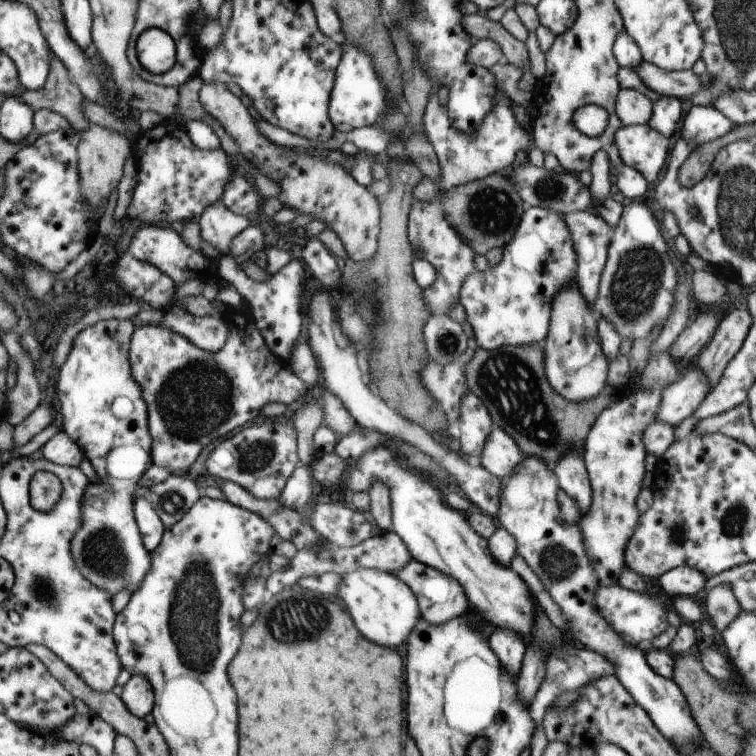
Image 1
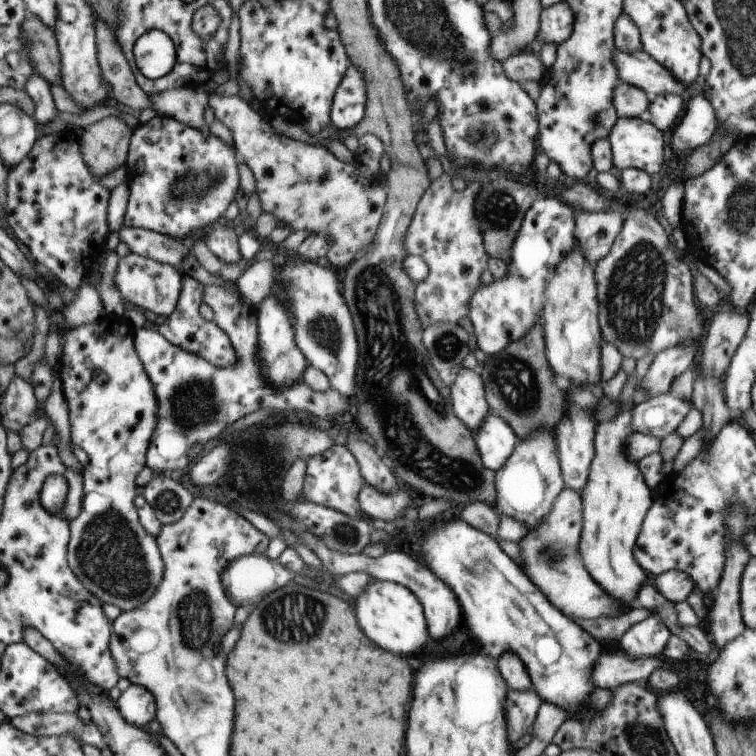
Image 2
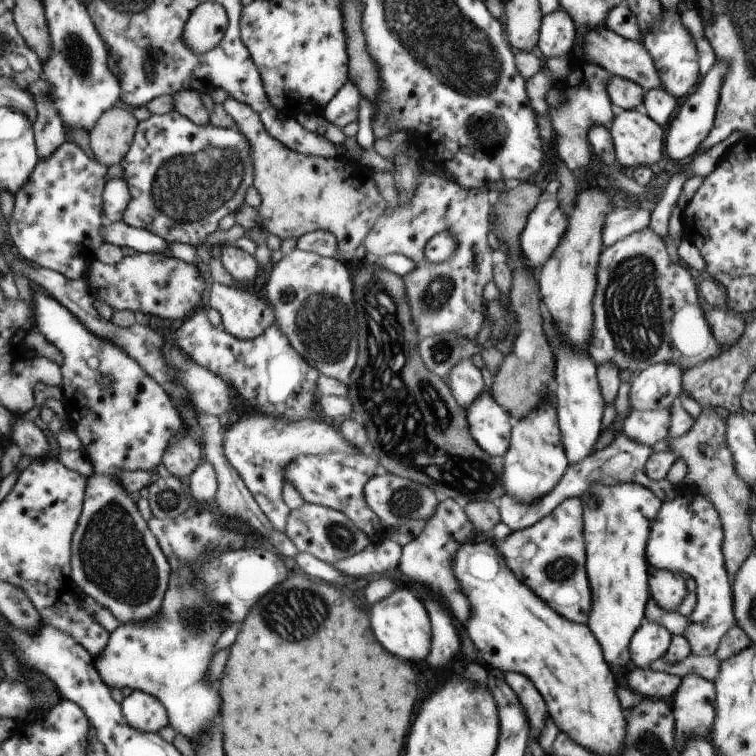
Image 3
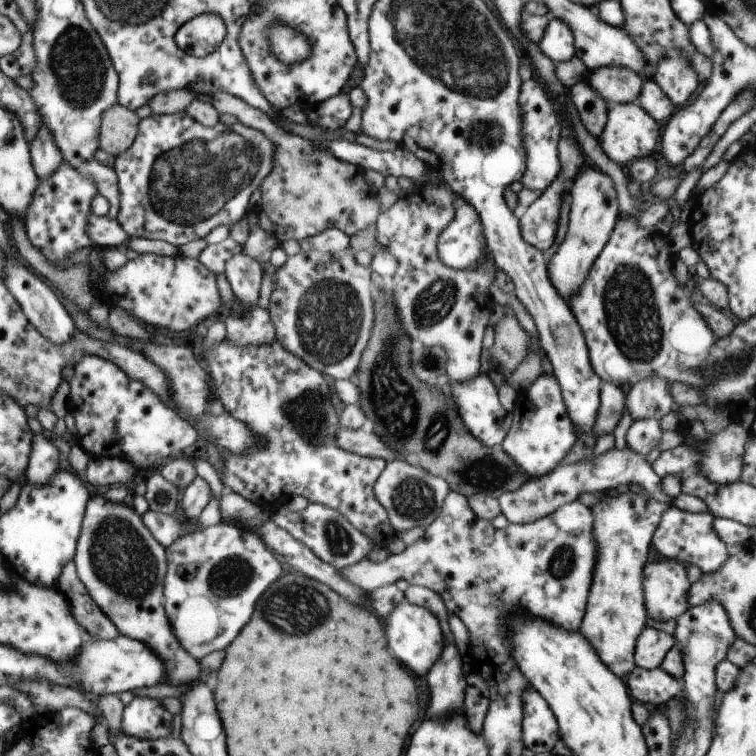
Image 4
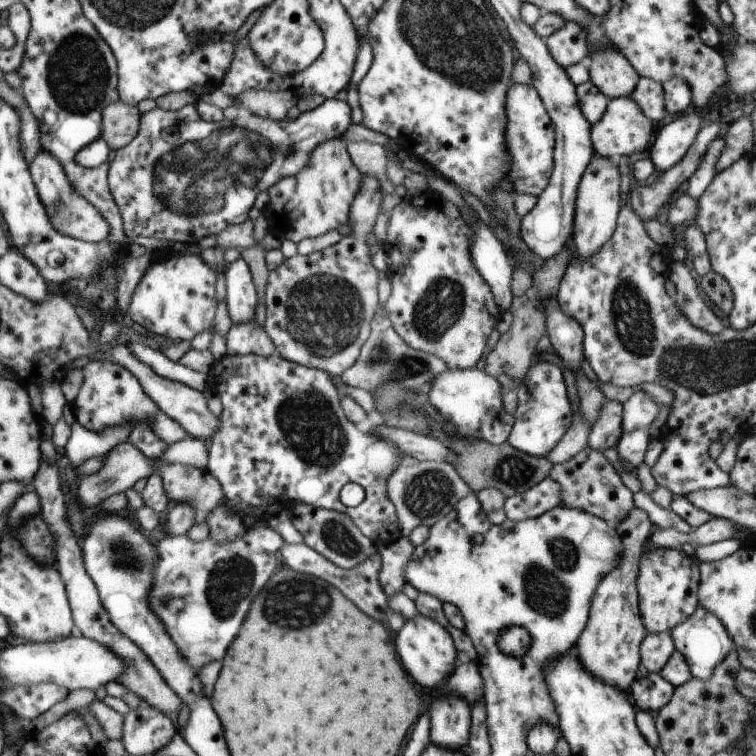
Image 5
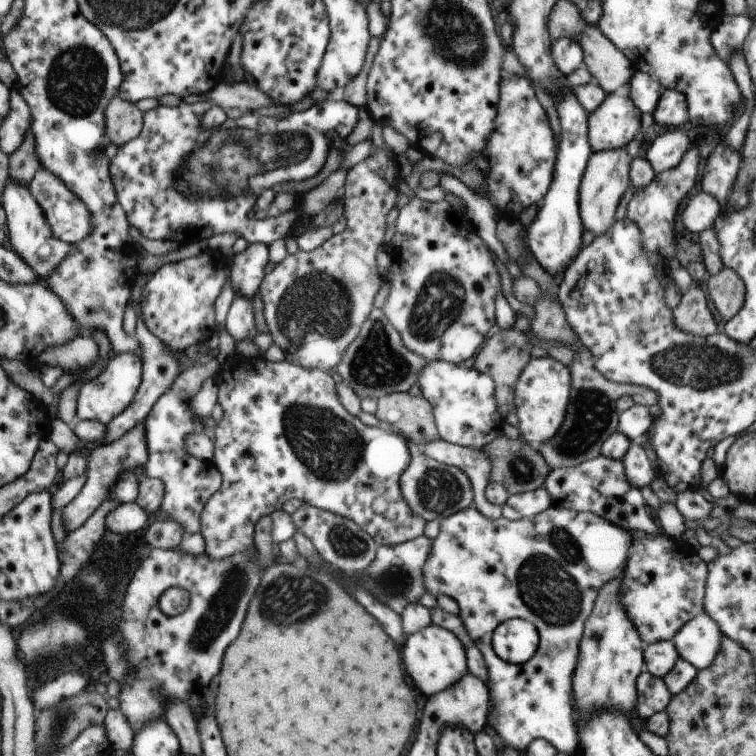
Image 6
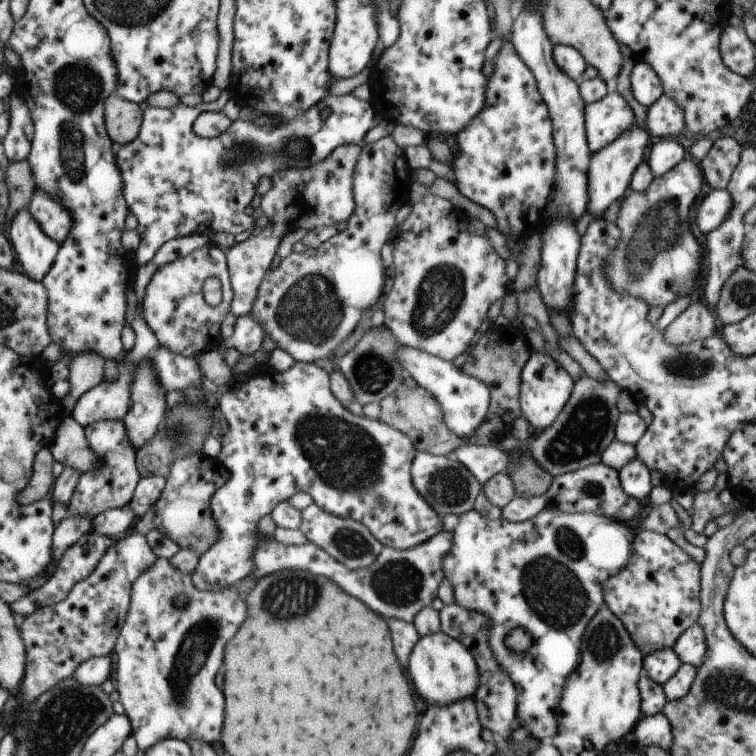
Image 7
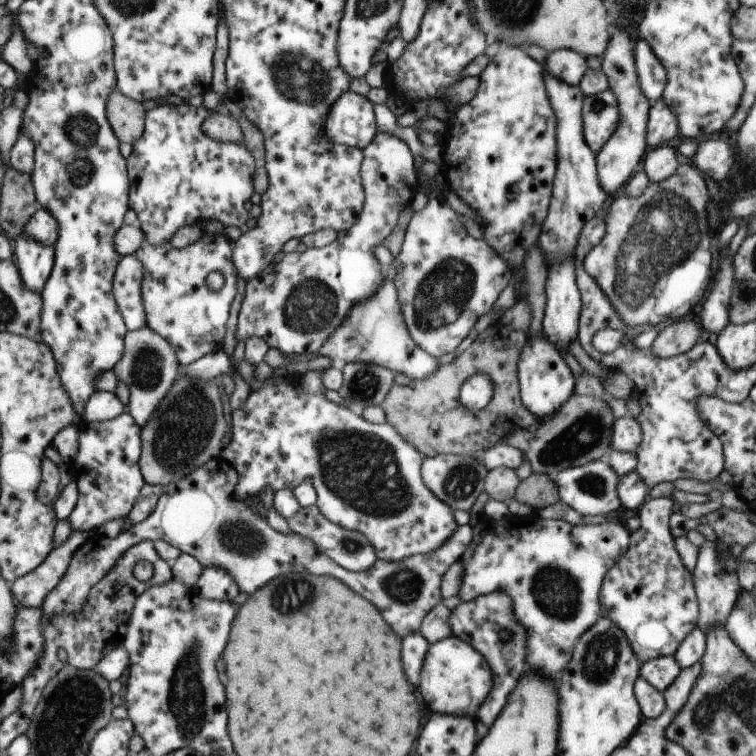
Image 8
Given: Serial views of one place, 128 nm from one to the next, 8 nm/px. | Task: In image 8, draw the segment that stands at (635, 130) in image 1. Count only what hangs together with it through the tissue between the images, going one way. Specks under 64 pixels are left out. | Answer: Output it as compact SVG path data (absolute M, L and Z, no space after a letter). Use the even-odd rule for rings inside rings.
M607 88L603 92L582 98L582 135L585 144L591 152L596 153L600 151L600 148L607 142L611 134L613 134L618 123L618 118L617 101L611 89Z

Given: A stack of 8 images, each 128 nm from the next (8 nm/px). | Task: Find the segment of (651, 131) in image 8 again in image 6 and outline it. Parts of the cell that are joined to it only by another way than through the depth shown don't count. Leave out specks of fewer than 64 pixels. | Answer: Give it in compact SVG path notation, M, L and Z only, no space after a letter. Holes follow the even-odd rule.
M664 89L651 115L656 124L677 128L688 120L685 97L680 92Z

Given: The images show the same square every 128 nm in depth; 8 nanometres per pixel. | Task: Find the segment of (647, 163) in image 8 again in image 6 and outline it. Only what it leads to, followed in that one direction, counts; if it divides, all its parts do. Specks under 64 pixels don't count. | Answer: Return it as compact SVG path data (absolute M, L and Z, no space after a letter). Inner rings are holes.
M668 129L651 142L646 151L647 162L655 175L676 167L685 151L691 146L683 131Z

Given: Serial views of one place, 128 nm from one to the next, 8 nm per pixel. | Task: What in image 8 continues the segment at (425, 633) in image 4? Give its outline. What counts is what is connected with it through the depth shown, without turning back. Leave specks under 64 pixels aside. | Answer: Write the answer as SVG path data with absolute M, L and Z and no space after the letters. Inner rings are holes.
M453 636L429 645L426 656L417 688L429 710L453 716L467 714L467 718L476 721L473 716L488 698L491 688L491 672L483 656L465 641Z

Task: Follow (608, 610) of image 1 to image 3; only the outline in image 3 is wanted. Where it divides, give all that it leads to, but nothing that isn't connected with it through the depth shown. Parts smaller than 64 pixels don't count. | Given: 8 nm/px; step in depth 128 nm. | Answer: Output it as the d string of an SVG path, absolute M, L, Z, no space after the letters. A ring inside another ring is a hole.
M580 497L563 500L537 523L521 530L509 531L502 539L489 537L505 566L535 596L551 606L569 622L585 624L587 620L587 576L585 576L585 549L582 535L583 507ZM641 619L641 624L631 635L628 651L631 667L644 669L657 659L661 659L667 650L672 635L660 624Z

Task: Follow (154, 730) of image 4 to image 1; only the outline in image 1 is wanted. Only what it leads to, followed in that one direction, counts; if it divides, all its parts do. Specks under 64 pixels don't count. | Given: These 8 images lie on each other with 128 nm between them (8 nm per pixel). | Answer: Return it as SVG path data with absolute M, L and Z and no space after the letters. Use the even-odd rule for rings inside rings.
M131 675L122 686L121 702L125 708L137 718L142 719L152 711L154 694L150 682L141 675Z

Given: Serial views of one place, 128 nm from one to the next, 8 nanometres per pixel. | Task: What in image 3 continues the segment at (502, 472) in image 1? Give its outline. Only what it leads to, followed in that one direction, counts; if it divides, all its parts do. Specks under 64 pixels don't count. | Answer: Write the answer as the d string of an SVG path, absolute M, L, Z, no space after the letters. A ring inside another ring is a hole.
M481 391L464 413L472 440L490 456L502 457L511 428L508 412L494 402L489 392Z

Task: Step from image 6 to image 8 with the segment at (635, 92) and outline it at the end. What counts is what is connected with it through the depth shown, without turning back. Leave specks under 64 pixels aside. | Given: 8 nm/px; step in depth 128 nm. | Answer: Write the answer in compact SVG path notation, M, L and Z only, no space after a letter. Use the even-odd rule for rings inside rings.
M641 38L634 44L633 58L640 89L649 103L659 100L666 83L665 69L649 45Z

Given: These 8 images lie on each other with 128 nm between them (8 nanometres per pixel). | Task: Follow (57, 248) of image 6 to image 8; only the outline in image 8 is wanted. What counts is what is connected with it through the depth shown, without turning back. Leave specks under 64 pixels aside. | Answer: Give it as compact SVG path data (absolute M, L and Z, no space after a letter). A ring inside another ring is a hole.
M20 234L13 244L13 260L19 268L24 284L43 297L42 291L49 280L53 268L54 248L39 244L37 241Z

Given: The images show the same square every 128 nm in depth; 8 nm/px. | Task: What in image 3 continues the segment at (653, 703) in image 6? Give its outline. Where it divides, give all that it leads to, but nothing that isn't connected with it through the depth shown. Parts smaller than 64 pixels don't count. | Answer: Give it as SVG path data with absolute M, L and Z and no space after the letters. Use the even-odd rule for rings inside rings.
M631 667L627 676L627 686L647 699L669 698L677 690L679 683L680 678L677 675L654 671L649 667Z

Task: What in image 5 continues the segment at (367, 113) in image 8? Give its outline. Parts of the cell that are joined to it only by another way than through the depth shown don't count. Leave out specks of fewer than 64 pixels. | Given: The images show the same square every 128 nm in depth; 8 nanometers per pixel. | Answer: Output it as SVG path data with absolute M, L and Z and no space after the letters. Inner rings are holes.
M325 99L322 104L316 108L300 112L295 119L283 119L274 121L263 117L258 117L253 113L245 110L232 120L221 119L219 123L205 122L198 114L195 108L195 103L189 103L176 111L166 111L159 107L154 107L150 111L140 115L138 124L138 131L124 147L115 150L115 156L110 163L107 163L107 184L112 199L117 205L120 217L122 220L122 227L125 236L130 240L135 236L147 236L157 238L157 240L167 240L170 244L174 242L181 242L183 245L192 245L198 240L209 235L216 236L229 225L238 225L248 219L247 212L254 206L256 193L266 191L270 186L273 186L279 179L283 177L292 177L296 175L303 167L308 165L308 154L319 144L328 141L329 139L337 139L343 136L344 132L351 125L351 118L349 117L350 108L345 101L335 99Z

